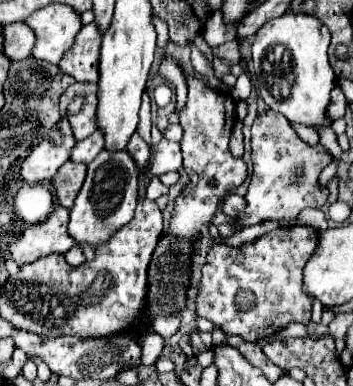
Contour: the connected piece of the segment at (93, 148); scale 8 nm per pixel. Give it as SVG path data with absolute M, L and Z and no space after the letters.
M95 131L91 137L87 137L87 139L83 139L83 141L79 141L77 145L75 145L75 149L71 151L71 161L73 163L91 163L95 157L97 157L97 153L103 149L103 133L99 133L99 131Z

